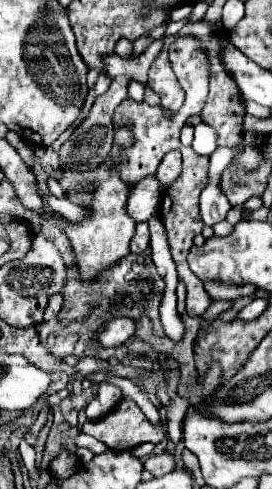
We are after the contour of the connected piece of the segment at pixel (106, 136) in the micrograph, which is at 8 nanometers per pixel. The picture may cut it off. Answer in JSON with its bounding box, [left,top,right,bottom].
[60,76,130,172]

